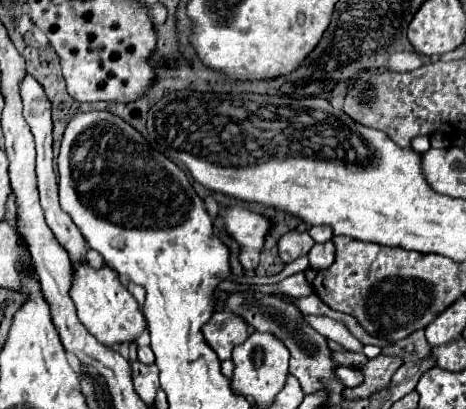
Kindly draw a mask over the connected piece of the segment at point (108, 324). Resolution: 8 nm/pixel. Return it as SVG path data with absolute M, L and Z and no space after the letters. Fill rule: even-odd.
M87 263L77 265L75 267L75 281L73 281L73 287L71 287L71 297L73 297L73 303L77 307L77 315L79 315L81 323L105 347L133 343L143 335L143 331L147 327L147 321L143 317L139 303L127 291L127 287L123 287L119 283L117 273L109 267L93 269Z

